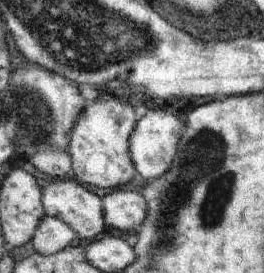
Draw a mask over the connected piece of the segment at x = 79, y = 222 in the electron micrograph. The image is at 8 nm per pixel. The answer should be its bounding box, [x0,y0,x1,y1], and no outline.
[41,178,109,240]

